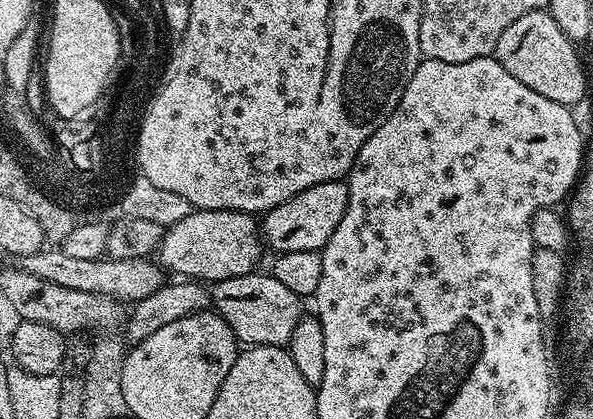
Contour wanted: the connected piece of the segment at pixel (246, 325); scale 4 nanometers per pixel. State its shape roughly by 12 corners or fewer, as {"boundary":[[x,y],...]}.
{"boundary":[[270,273],[212,283],[245,346],[288,345],[302,299]]}

